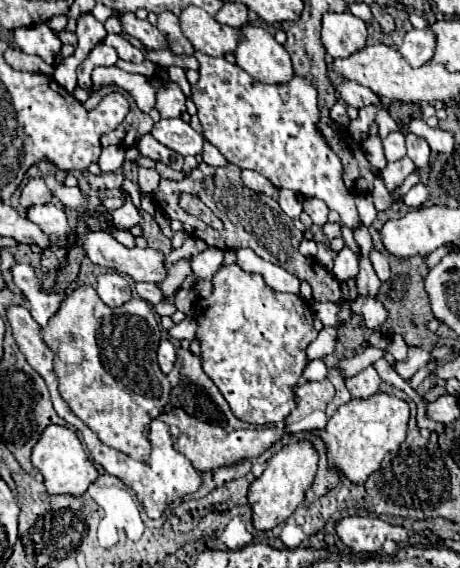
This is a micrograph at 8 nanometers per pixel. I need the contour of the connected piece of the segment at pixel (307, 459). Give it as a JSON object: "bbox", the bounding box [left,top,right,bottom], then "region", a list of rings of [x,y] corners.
{"bbox":[248,439,318,531],"region":[[[302,439],[298,443],[282,447],[270,461],[266,471],[250,485],[248,503],[254,511],[254,527],[258,531],[270,531],[284,519],[288,519],[296,507],[304,501],[306,491],[312,487],[318,469],[318,451],[312,441]]]}

